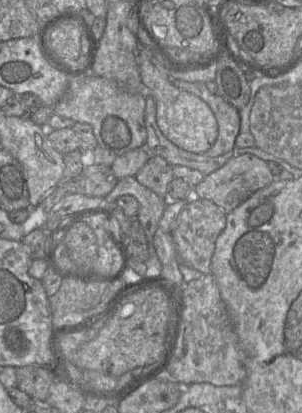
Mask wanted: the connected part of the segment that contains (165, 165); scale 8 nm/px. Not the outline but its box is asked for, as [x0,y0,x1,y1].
[135,155,175,199]

